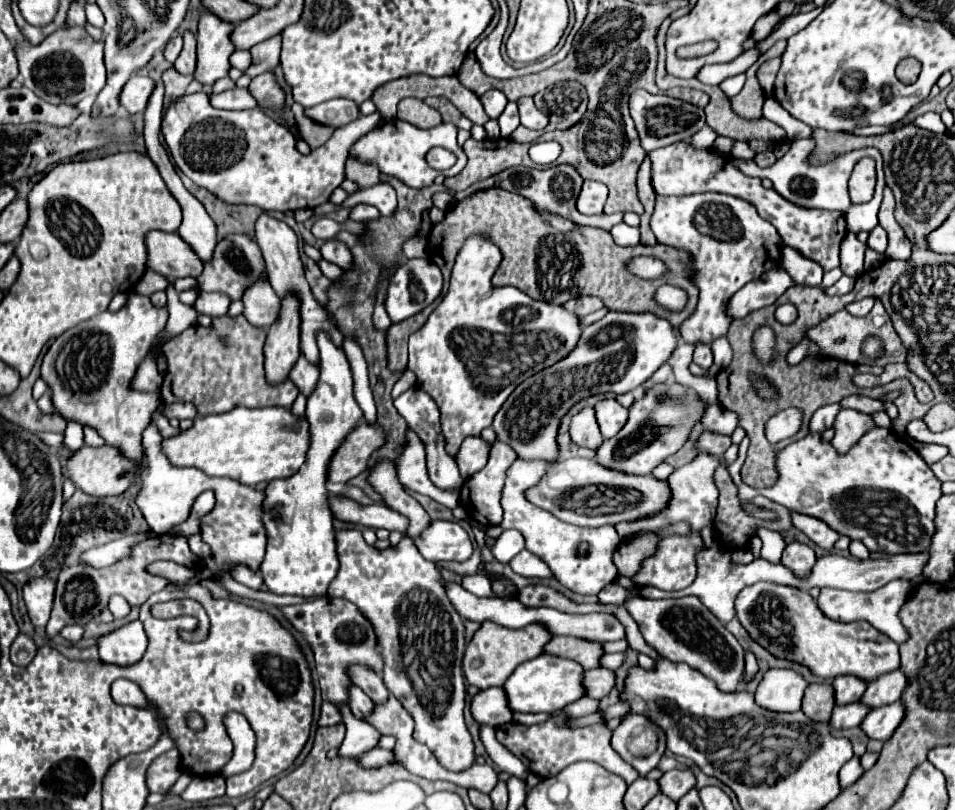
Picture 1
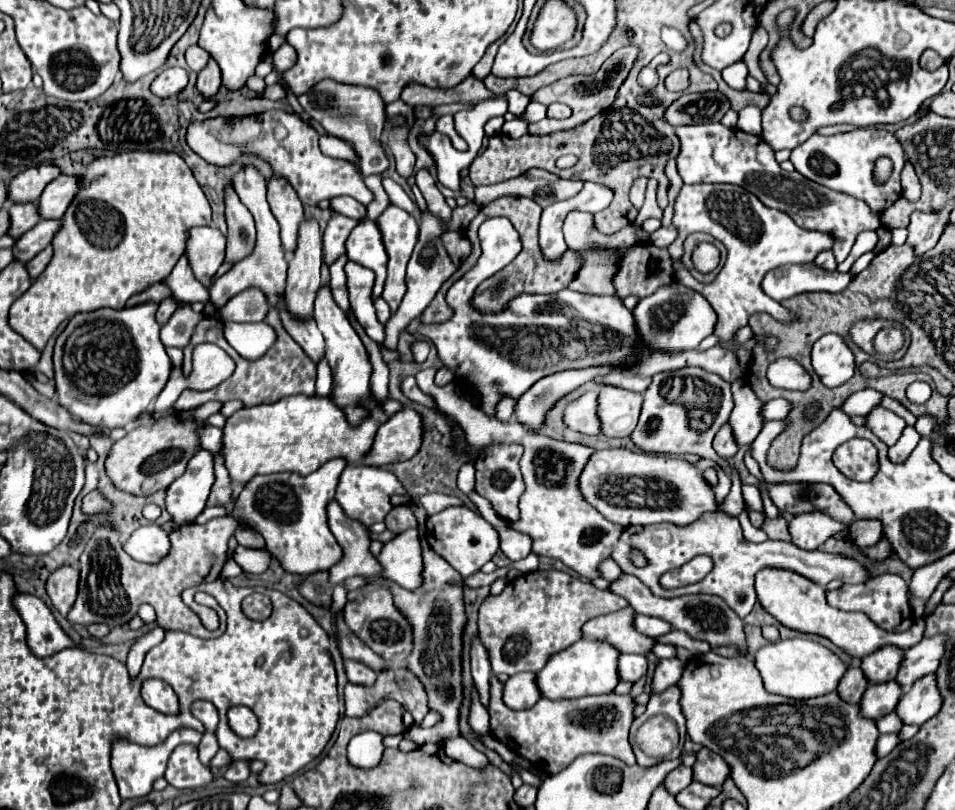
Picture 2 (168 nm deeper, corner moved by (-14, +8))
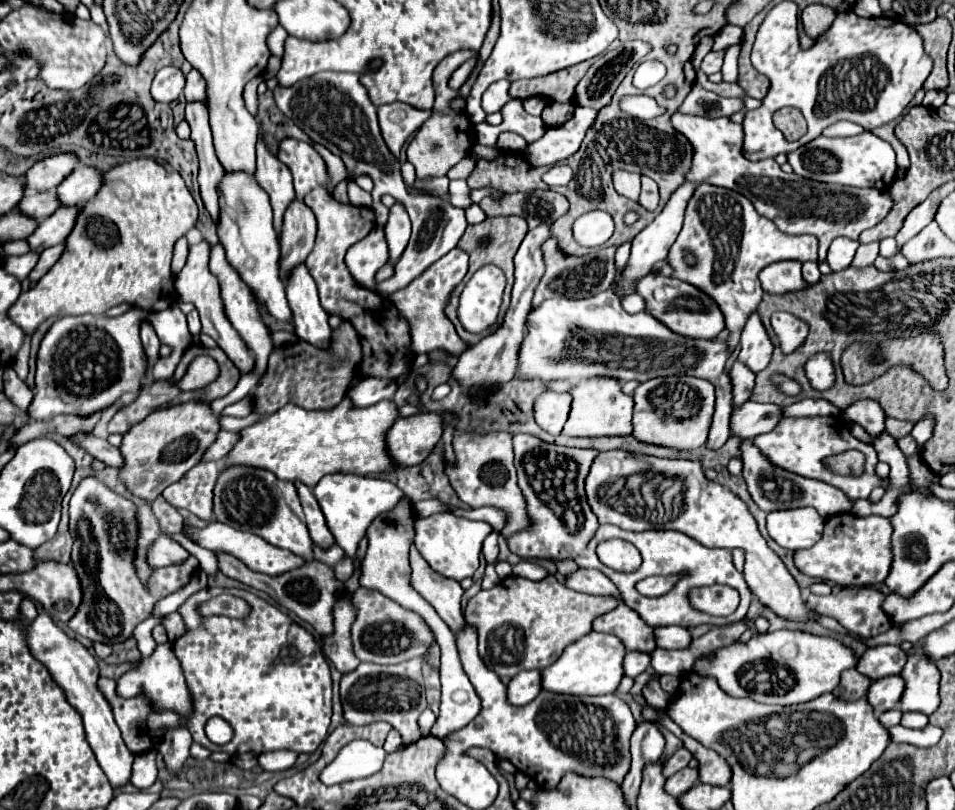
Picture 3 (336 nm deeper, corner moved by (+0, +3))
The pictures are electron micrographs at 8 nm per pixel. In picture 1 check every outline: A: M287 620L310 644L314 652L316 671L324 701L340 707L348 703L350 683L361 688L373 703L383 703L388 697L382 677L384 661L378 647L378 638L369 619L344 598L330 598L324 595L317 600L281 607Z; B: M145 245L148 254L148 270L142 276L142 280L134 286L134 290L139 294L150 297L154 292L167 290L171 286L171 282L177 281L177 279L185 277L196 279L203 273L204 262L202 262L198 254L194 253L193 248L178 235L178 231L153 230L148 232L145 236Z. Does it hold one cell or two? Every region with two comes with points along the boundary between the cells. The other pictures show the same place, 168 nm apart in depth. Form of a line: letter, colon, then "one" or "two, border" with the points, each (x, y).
A: two, border (381, 675), (364, 664), (352, 664), (346, 669), (350, 682)
B: two, border (148, 269), (157, 271), (172, 281)

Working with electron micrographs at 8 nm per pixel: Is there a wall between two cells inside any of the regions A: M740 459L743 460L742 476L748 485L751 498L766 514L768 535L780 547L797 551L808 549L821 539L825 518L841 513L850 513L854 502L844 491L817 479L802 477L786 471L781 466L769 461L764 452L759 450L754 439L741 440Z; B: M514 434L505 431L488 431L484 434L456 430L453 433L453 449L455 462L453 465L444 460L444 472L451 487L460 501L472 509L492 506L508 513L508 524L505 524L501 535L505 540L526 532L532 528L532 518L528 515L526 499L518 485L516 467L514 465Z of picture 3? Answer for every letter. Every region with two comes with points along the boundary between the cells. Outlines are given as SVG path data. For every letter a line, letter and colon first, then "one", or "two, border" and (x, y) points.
A: two, border (766, 514), (778, 509), (812, 506), (824, 518)
B: one

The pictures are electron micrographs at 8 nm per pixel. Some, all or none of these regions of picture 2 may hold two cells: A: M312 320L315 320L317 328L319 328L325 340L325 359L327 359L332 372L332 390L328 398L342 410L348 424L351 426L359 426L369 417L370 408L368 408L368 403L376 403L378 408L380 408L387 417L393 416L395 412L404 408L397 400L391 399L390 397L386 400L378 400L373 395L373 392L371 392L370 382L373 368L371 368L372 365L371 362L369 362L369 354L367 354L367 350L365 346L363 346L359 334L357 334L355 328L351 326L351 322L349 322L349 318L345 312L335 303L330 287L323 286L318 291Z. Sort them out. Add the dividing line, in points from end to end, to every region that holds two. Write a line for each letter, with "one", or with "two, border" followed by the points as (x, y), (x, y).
A: one

